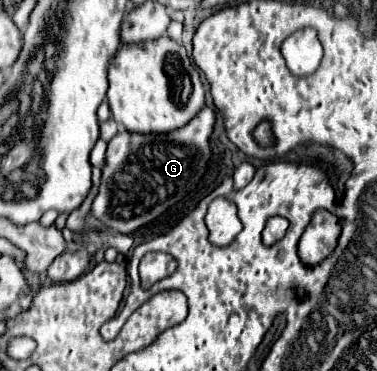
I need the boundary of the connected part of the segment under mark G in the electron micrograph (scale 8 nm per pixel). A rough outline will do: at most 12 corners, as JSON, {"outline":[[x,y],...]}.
{"outline":[[213,109],[117,133],[91,215],[133,233],[205,173]]}

